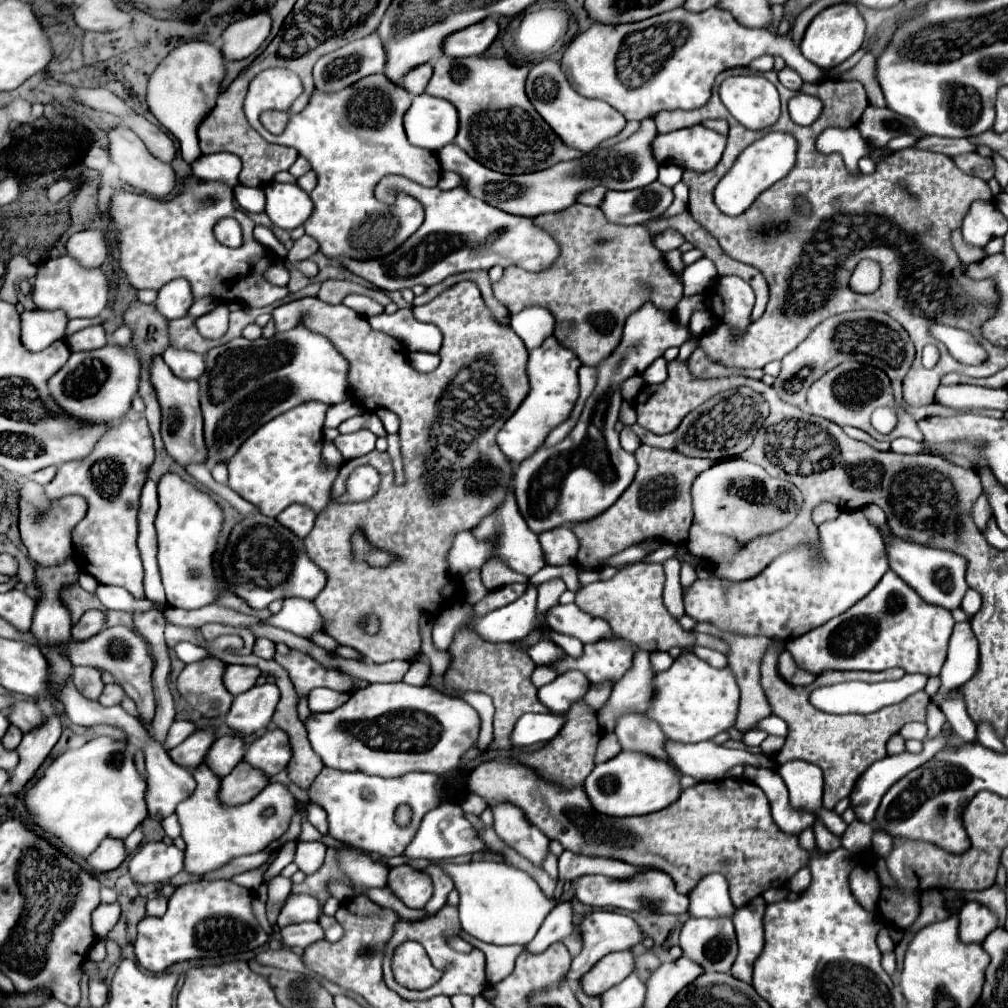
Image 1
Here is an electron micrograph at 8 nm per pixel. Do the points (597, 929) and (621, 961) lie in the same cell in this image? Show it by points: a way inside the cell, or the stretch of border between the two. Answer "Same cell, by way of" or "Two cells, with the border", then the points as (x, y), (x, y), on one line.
Two cells, with the border (580, 981), (581, 977), (583, 977), (585, 973), (588, 973), (603, 957), (605, 957), (605, 955), (610, 955), (611, 953), (617, 951), (635, 950)

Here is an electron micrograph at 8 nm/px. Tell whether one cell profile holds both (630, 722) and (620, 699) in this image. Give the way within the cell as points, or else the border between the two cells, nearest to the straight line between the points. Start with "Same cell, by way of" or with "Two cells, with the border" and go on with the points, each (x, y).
Two cells, with the border (614, 732), (616, 718), (619, 718), (621, 715), (624, 715), (625, 713), (644, 712)

